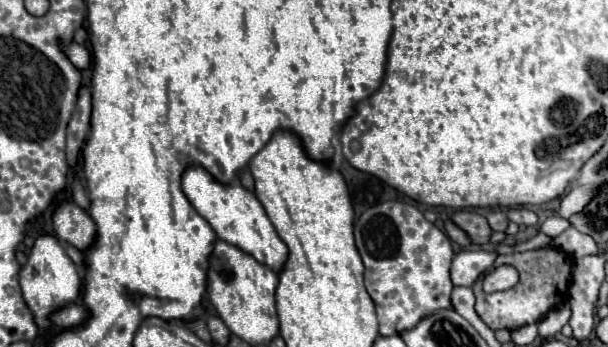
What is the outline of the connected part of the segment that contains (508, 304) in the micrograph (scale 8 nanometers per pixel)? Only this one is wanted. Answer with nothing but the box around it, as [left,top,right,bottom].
[473,248,571,330]

